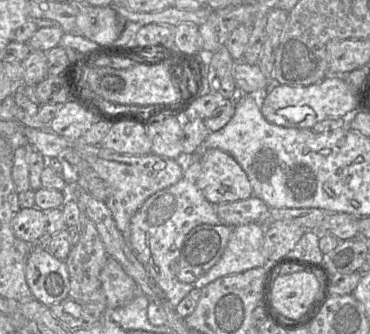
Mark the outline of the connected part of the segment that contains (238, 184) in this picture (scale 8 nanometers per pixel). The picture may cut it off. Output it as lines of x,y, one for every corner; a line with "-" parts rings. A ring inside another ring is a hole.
209,149
202,153
197,187
213,205
253,196
245,171
229,153
221,149

